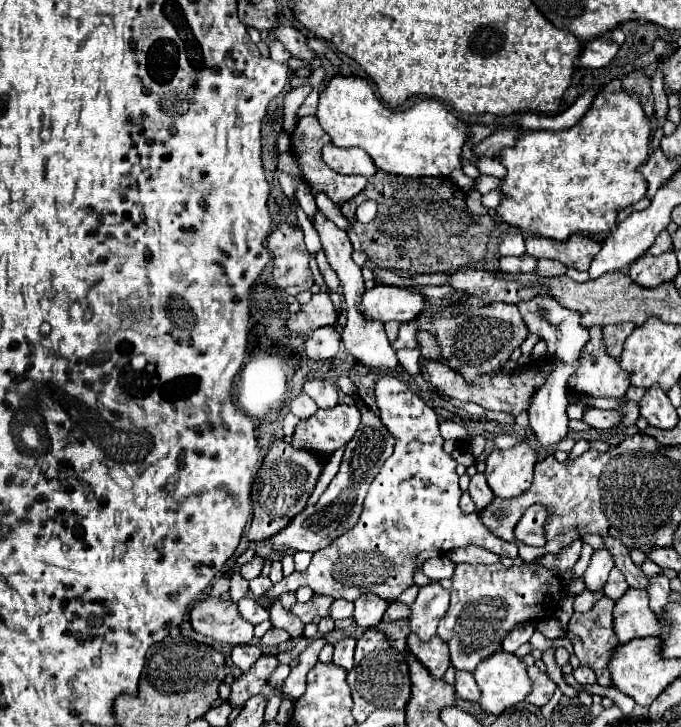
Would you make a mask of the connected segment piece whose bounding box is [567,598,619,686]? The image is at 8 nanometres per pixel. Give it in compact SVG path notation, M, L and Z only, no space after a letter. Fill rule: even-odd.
M601 598L599 604L595 604L589 612L573 614L569 620L569 632L567 632L567 638L573 644L575 656L581 660L581 664L587 664L595 670L597 684L601 684L601 686L613 686L611 678L609 678L609 658L611 658L611 652L619 646L619 640L613 632L611 612L613 612L613 600Z

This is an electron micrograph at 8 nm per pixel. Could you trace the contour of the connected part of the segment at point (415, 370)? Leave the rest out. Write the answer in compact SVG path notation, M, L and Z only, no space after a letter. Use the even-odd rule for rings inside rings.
M399 350L397 352L397 358L399 358L399 364L401 364L401 368L407 372L407 374L411 374L411 376L417 376L419 374L419 358L421 358L421 354L419 354L419 350Z

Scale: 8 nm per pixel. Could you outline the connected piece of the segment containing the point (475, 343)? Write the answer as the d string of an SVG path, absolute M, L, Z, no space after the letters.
M493 302L485 308L479 308L477 312L463 312L463 314L451 314L437 306L431 306L415 322L405 322L399 328L399 338L393 342L393 350L397 346L417 346L415 334L417 330L427 330L437 336L441 344L441 356L447 360L449 368L455 372L461 372L467 382L473 382L477 374L493 374L501 370L501 366L509 360L511 350L523 344L527 338L525 322L517 310L517 306L505 304L505 302Z

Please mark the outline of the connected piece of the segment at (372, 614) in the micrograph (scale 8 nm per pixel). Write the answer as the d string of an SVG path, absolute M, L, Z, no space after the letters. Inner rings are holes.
M363 594L361 598L355 600L355 624L359 628L373 628L381 622L383 614L387 610L387 602L379 598L377 594Z

